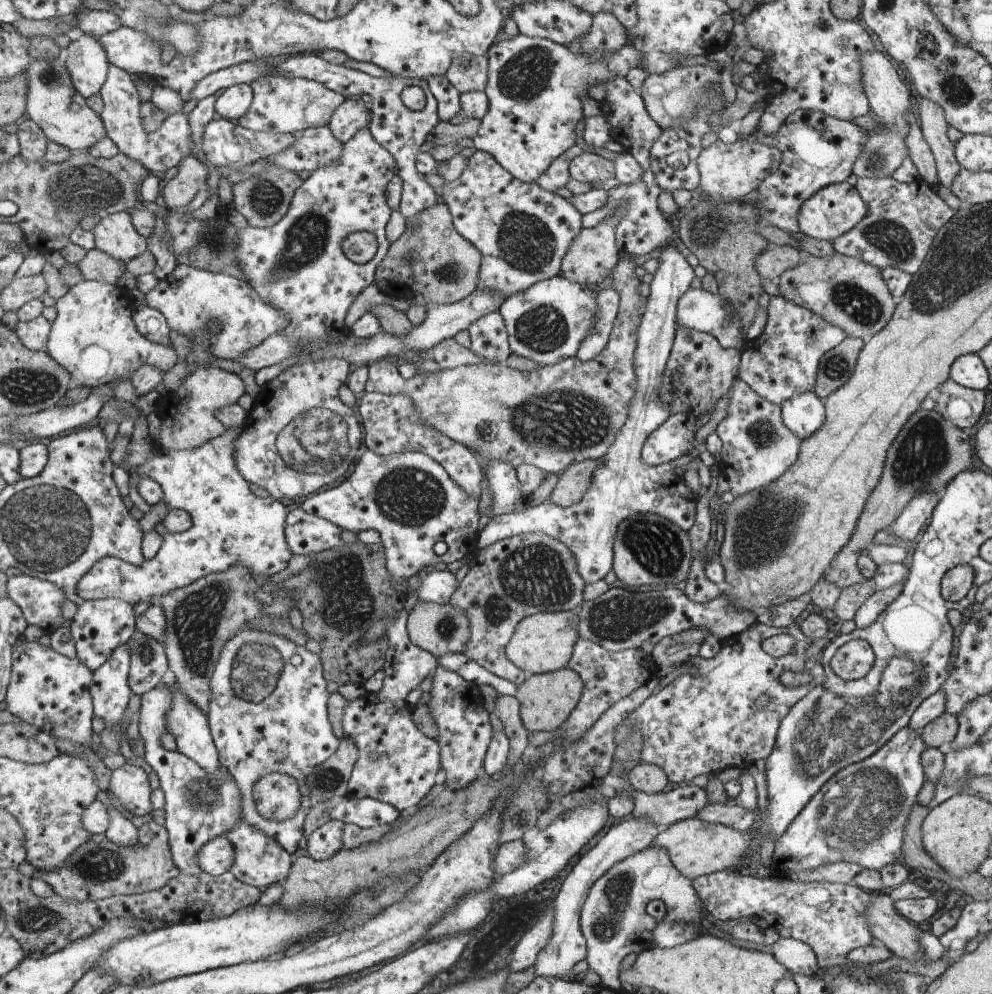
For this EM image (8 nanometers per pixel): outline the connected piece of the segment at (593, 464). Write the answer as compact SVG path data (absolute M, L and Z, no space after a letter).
M590 459L569 465L559 474L558 482L548 501L561 507L571 507L582 501L587 490L591 488L592 478L599 466L598 460Z

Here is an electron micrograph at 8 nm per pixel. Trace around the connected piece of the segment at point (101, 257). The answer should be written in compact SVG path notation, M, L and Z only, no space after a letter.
M96 248L89 250L77 266L86 281L100 281L111 285L116 285L126 269L121 261Z

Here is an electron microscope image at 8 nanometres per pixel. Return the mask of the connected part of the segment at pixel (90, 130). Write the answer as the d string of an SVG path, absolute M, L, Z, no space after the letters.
M62 48L55 59L30 62L25 70L29 82L26 117L42 129L48 141L65 146L72 152L88 151L107 136L108 130L100 115L88 106L87 99L75 89L66 60L67 52Z

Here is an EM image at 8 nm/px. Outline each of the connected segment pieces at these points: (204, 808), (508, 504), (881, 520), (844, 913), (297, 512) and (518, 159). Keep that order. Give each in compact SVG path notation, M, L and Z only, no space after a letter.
M162 684L141 696L139 733L144 739L144 760L156 772L160 789L165 794L164 827L170 835L171 855L180 873L202 873L200 852L208 841L230 833L242 820L242 795L234 776L220 766L219 771L204 772L199 763L178 751L167 751L160 746L160 737L167 732L166 714L171 708L171 689Z
M491 461L485 474L493 498L491 506L493 514L490 518L510 513L518 504L518 500L526 499L519 484L518 470L511 464Z
M920 408L912 414L887 450L883 473L876 489L869 494L851 539L830 564L824 580L833 582L840 589L864 582L857 560L860 553L872 542L874 535L892 525L914 496L925 492L938 493L957 474L971 469L973 452L970 436L953 422L944 420L935 409L927 411Z
M724 869L695 878L693 882L708 914L712 914L718 920L724 920L722 924L730 919L764 918L768 927L772 927L781 937L792 937L810 946L820 968L836 967L840 960L846 961L846 956L851 950L868 946L873 938L863 915L871 896L867 891L863 891L854 884L841 885L822 881L800 882L787 877L756 878L756 876L741 874L739 869L736 871Z
M303 508L292 510L287 516L288 546L293 554L312 555L338 547L342 528L319 515L308 514Z
M528 35L500 36L488 49L489 69L485 93L490 99L490 108L481 118L480 126L473 137L478 151L486 151L496 158L504 170L511 172L525 183L534 183L547 172L548 168L562 154L571 149L576 142L574 128L580 122L582 100L580 94L588 92L590 86L603 84L614 77L626 77L632 69L644 69L643 56L632 44L626 42L617 51L600 53L573 51L569 46L561 45L550 39L529 37Z

